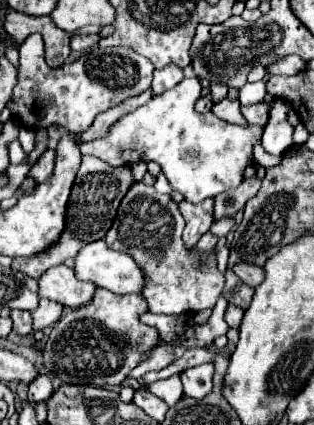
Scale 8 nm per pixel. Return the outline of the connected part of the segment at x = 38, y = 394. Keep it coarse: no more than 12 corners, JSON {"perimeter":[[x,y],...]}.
{"perimeter":[[40,375],[28,387],[30,403],[44,403],[52,395],[52,383]]}

